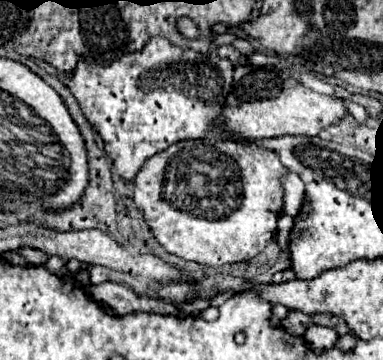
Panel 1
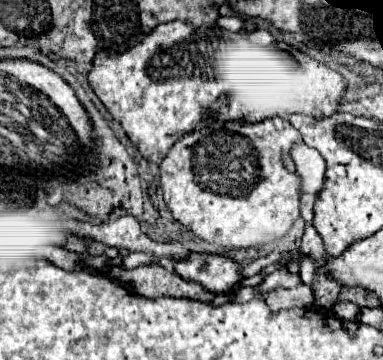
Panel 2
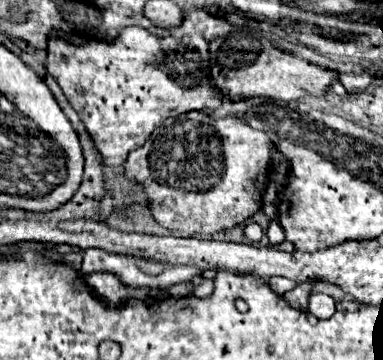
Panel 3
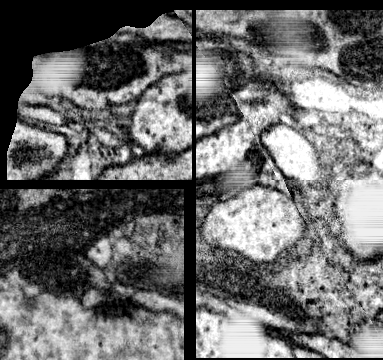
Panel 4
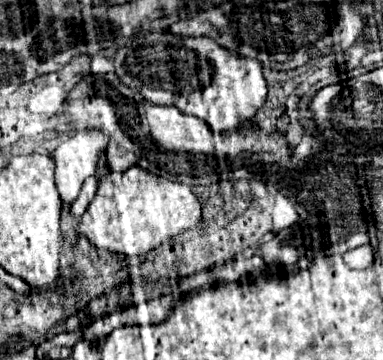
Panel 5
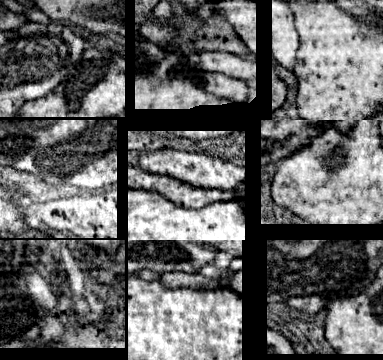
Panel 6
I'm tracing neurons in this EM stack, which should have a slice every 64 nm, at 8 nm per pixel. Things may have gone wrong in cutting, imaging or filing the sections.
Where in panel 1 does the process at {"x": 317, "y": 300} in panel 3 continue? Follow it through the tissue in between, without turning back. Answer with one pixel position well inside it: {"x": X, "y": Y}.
{"x": 324, "y": 338}

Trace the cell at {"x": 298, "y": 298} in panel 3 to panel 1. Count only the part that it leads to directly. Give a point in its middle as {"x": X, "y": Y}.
{"x": 297, "y": 323}

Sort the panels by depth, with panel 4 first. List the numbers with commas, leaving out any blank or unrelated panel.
4, 5, 6, 2, 1, 3

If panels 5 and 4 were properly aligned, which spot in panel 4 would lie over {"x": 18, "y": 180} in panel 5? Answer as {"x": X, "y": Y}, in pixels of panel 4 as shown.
{"x": 361, "y": 174}

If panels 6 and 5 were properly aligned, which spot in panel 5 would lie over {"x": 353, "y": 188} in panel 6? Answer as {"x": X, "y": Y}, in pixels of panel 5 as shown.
{"x": 122, "y": 217}

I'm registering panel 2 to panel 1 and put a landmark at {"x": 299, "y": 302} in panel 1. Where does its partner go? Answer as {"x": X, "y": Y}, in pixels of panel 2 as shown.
{"x": 329, "y": 277}

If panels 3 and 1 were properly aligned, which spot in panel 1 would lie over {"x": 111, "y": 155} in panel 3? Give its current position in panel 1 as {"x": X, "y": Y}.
{"x": 121, "y": 165}

